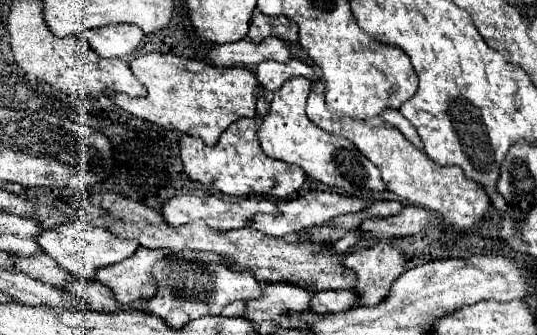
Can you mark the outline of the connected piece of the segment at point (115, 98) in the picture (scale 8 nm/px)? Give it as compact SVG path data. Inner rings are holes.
M149 53L149 55L139 55L131 61L131 71L135 73L137 81L145 85L147 95L145 97L129 97L129 95L109 95L109 99L119 105L121 109L151 121L159 127L165 129L175 129L179 133L189 133L193 137L203 139L207 145L215 145L221 137L221 133L237 119L241 117L255 117L255 103L257 103L257 95L261 95L261 91L257 93L257 87L261 89L259 81L255 79L255 73L249 71L247 67L229 67L229 69L217 69L211 67L203 61L193 61L193 59L183 59L183 57L175 57L175 55L159 55L159 53Z

